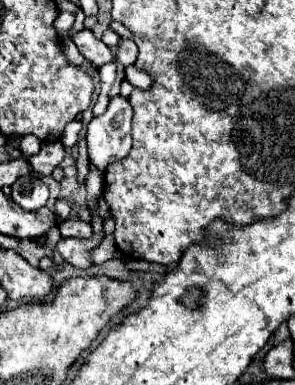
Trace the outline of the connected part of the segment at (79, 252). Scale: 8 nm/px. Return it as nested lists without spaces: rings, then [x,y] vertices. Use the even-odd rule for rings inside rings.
[[[92,233],[92,237],[88,239],[60,239],[56,249],[58,253],[74,267],[80,267],[80,269],[88,269],[92,265],[92,259],[90,259],[90,251],[96,249],[104,239],[104,233]]]

